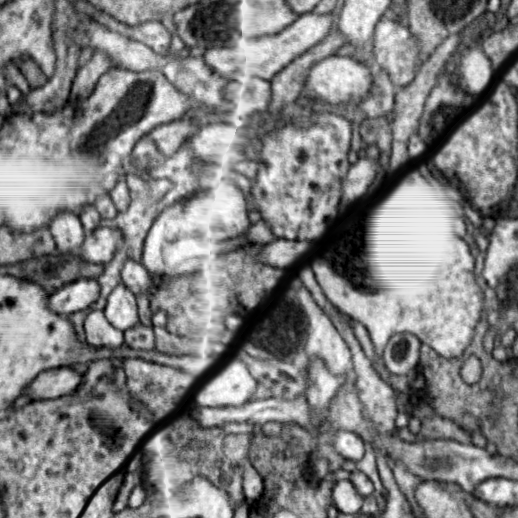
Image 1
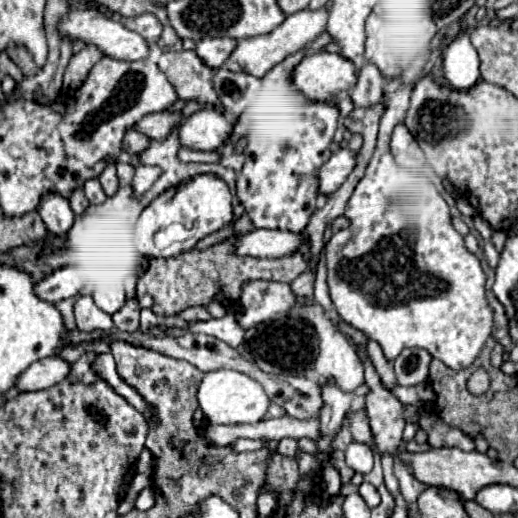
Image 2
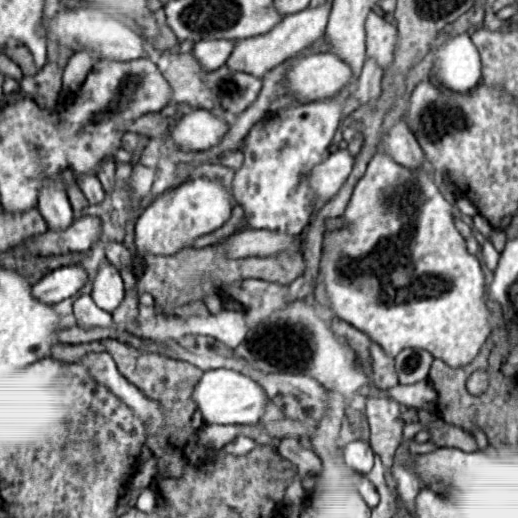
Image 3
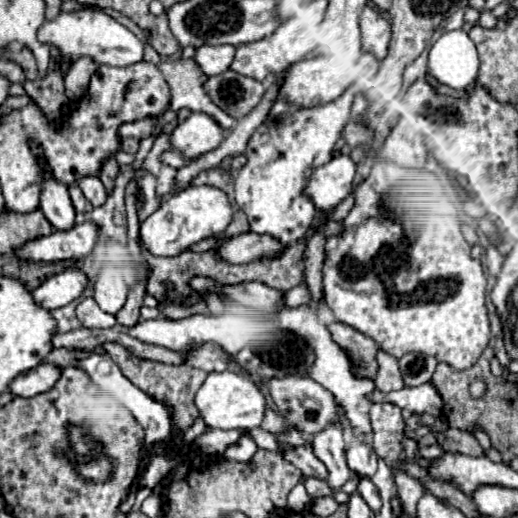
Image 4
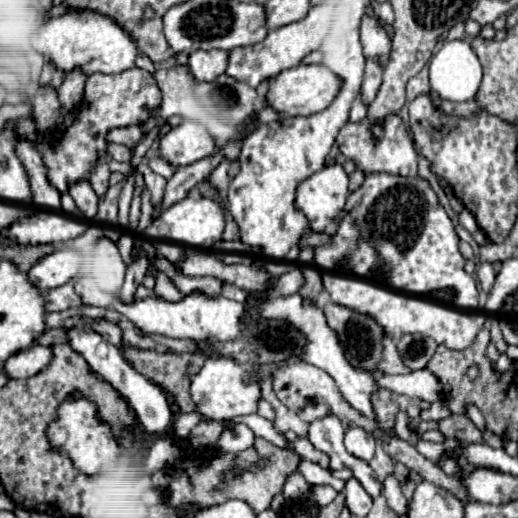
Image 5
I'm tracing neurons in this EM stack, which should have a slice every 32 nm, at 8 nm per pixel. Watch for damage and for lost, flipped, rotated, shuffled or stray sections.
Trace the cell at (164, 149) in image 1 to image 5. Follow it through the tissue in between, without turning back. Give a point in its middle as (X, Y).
(133, 136)

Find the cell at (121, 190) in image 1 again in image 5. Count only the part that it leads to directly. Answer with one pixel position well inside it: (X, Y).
(100, 177)

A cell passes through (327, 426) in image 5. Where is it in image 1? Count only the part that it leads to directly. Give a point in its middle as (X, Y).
(320, 382)

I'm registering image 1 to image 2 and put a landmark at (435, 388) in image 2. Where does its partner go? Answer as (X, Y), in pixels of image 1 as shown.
(427, 376)

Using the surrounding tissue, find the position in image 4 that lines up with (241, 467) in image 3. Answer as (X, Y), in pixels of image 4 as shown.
(245, 471)

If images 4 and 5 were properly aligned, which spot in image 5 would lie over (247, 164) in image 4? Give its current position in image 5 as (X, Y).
(241, 173)

